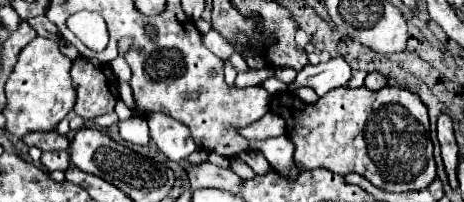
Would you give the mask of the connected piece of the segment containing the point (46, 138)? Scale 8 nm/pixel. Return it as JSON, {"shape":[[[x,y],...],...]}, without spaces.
{"shape":[[[32,131],[30,135],[24,135],[22,141],[26,145],[36,145],[42,151],[54,151],[54,149],[68,149],[68,137],[56,133],[56,131]]]}

